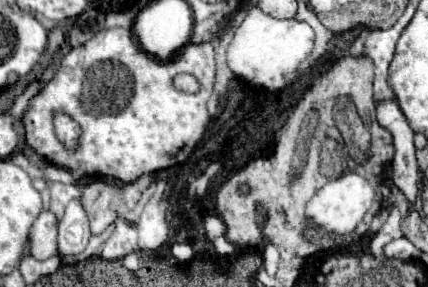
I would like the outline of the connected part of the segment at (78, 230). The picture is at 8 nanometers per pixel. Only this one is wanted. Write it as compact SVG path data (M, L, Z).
M72 200L66 206L66 214L60 220L58 230L58 254L80 254L90 240L90 226L86 210L80 200Z

